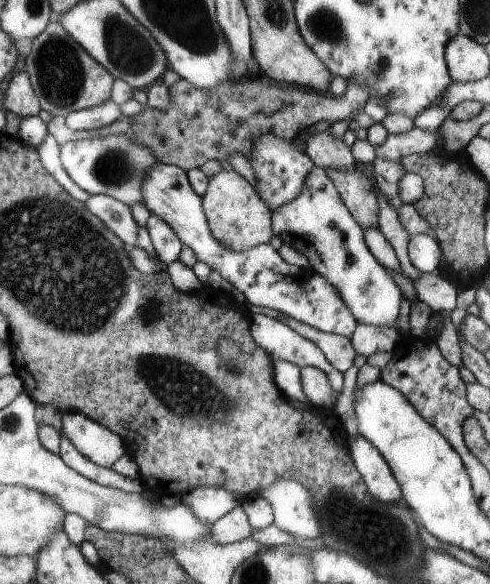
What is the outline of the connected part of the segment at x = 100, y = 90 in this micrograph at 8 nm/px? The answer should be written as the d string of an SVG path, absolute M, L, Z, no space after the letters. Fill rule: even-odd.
M53 20L32 41L32 50L25 58L24 71L29 74L40 108L53 116L66 117L77 110L89 109L112 96L115 78L56 20Z

